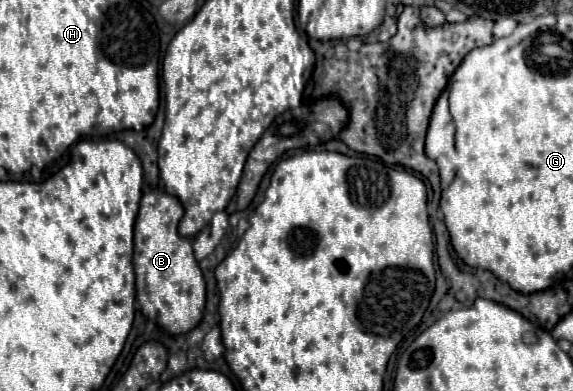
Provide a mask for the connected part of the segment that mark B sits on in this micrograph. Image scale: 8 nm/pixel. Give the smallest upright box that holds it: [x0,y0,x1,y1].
[133,187,205,335]

